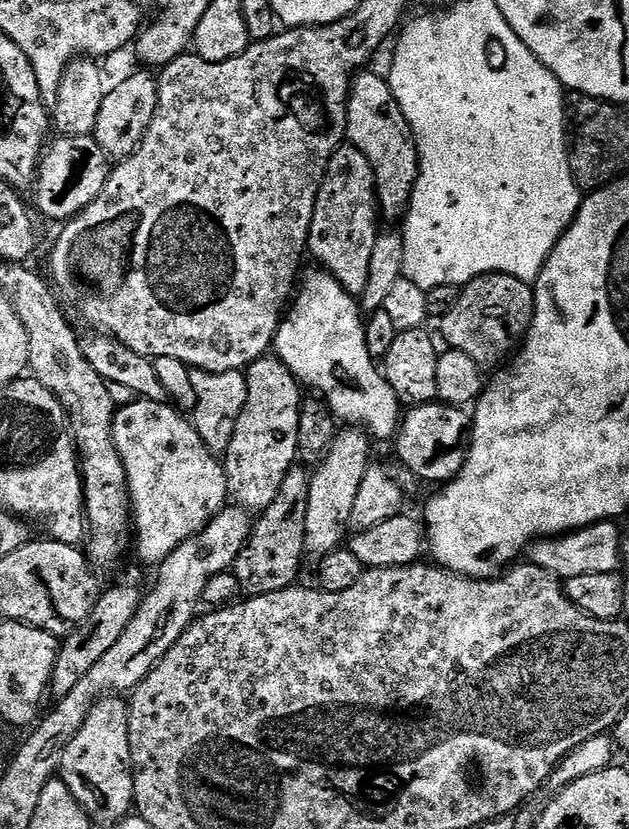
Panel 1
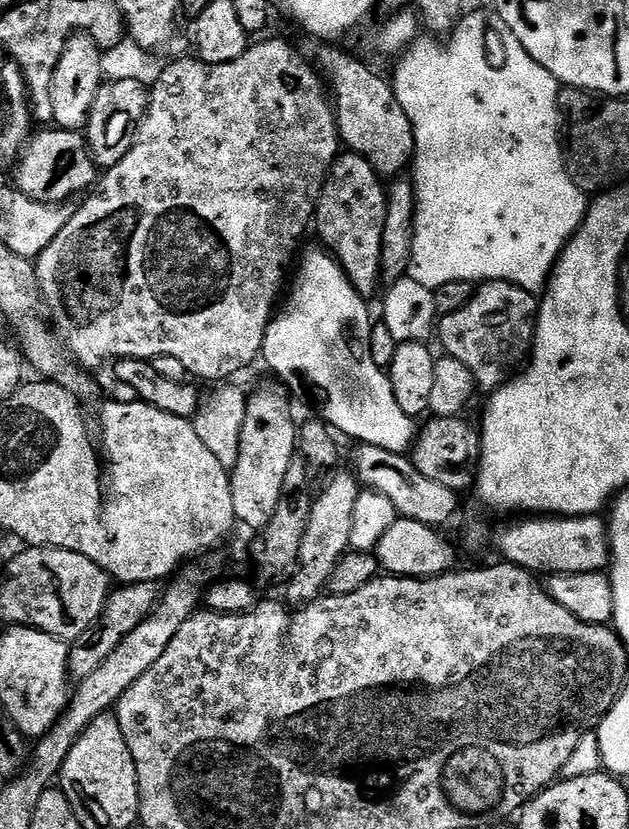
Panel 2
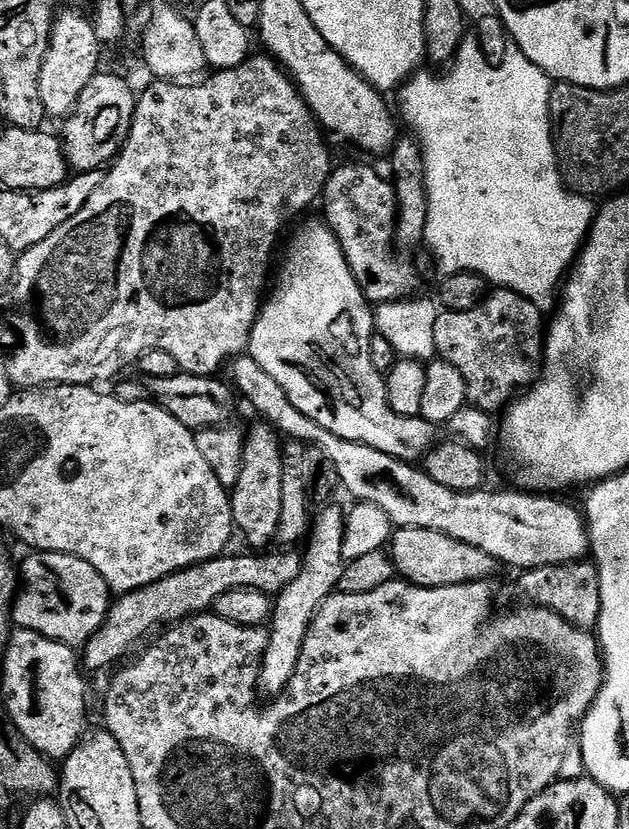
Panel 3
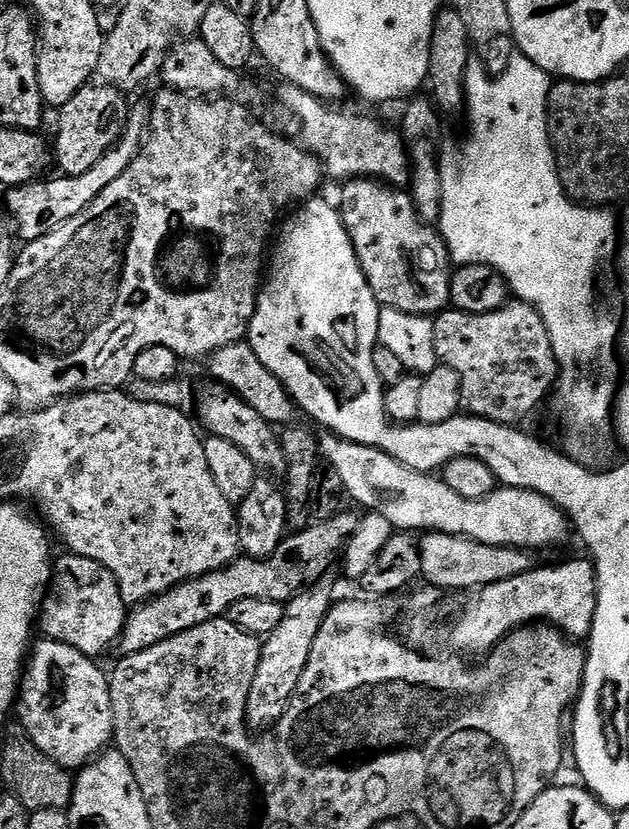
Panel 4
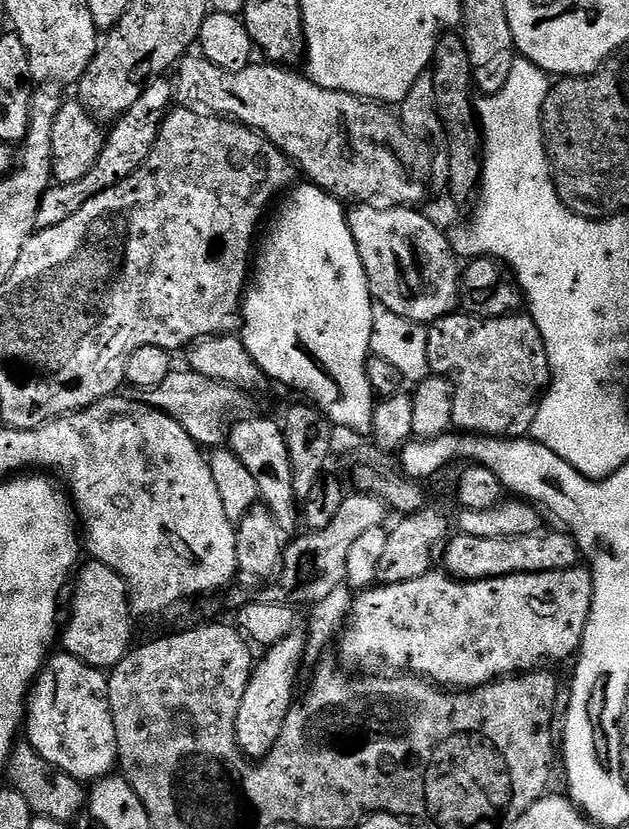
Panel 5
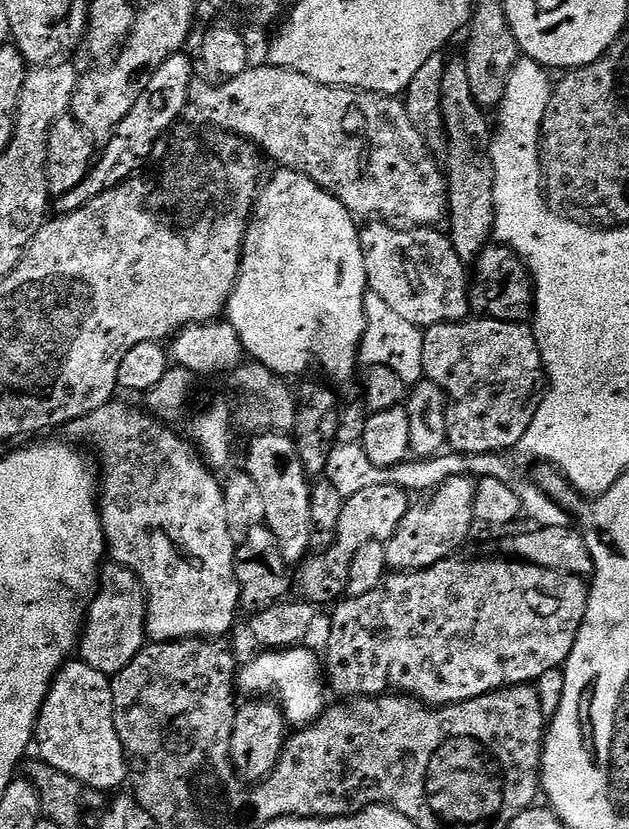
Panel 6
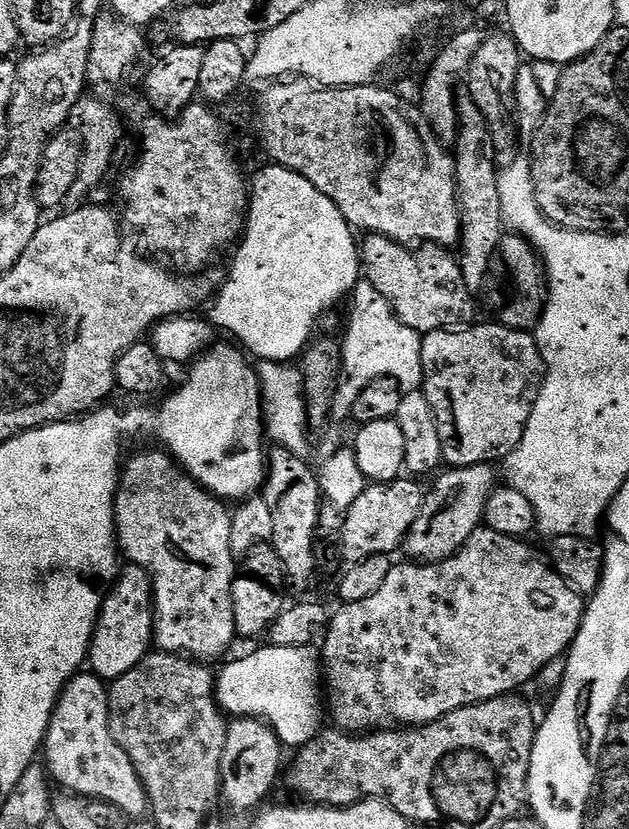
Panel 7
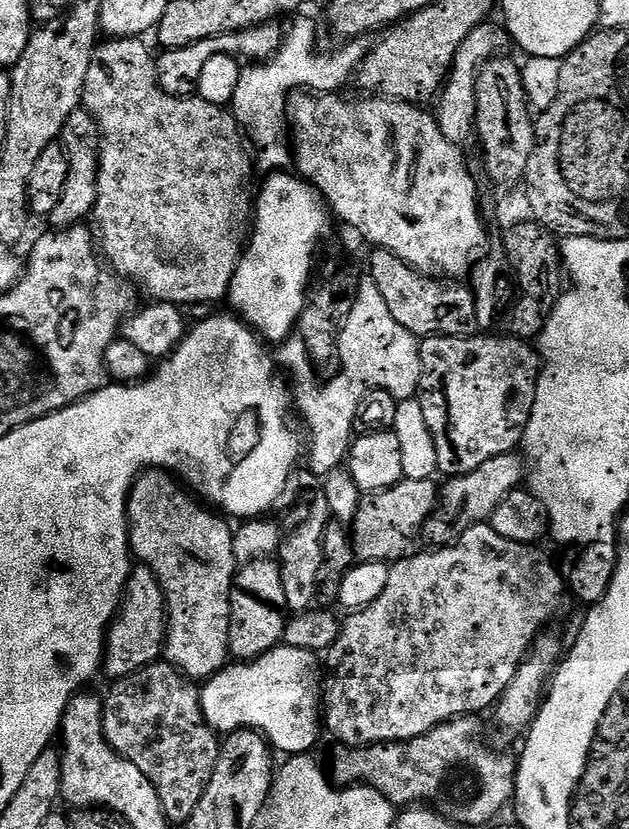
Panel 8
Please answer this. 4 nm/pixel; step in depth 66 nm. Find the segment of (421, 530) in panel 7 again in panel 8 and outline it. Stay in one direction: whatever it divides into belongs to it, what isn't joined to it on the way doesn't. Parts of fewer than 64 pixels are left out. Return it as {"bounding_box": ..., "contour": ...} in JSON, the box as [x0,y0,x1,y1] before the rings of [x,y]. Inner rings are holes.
{"bounding_box":[423,452,525,546],"contour":[[[507,452],[498,458],[490,458],[490,462],[482,462],[482,466],[470,474],[451,477],[448,485],[443,485],[436,511],[424,523],[423,539],[428,539],[432,546],[453,544],[471,524],[491,521],[498,502],[502,502],[506,494],[517,491],[525,476],[525,461],[519,455]]]}

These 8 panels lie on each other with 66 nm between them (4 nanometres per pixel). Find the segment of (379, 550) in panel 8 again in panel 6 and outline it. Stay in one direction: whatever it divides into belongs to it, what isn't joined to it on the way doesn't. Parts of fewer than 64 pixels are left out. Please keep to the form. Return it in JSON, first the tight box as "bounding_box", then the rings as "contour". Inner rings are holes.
{"bounding_box":[300,486,410,606],"contour":[[[366,486],[358,494],[347,497],[342,506],[342,518],[338,518],[336,540],[325,552],[316,552],[300,561],[300,592],[307,603],[313,606],[332,606],[347,593],[350,578],[350,562],[354,554],[366,546],[366,542],[386,542],[398,530],[398,522],[406,518],[410,507],[409,493],[398,486]]]}

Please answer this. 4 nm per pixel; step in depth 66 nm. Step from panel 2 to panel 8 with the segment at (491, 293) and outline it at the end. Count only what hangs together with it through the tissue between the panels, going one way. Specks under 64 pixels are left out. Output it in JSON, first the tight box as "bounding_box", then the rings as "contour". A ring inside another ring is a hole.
{"bounding_box":[418,334,542,477],"contour":[[[473,334],[471,336],[426,336],[420,340],[420,361],[422,362],[422,374],[420,375],[420,386],[418,399],[422,406],[422,415],[426,418],[426,426],[430,426],[430,434],[434,438],[434,450],[438,450],[438,466],[445,477],[465,476],[482,462],[490,462],[490,458],[498,458],[507,452],[515,453],[521,447],[524,439],[524,431],[530,422],[530,414],[534,410],[534,398],[538,390],[542,361],[539,351],[529,341],[519,339],[511,334],[505,336],[488,336],[492,334]]]}

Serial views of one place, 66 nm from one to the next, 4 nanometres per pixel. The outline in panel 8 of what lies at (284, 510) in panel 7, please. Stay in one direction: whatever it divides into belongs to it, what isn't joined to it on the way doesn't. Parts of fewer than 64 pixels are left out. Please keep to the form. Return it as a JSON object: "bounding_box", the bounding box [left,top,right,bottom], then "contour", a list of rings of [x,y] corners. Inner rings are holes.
{"bounding_box":[278,470,330,614],"contour":[[[300,470],[295,473],[294,484],[297,484],[304,491],[304,501],[296,508],[296,521],[293,522],[292,529],[289,532],[287,529],[286,535],[280,541],[278,563],[282,578],[282,590],[286,594],[286,602],[288,603],[287,611],[299,614],[309,611],[318,600],[316,595],[318,570],[322,570],[324,565],[322,537],[324,536],[324,528],[328,525],[330,513],[321,477],[315,476],[307,470]]]}

